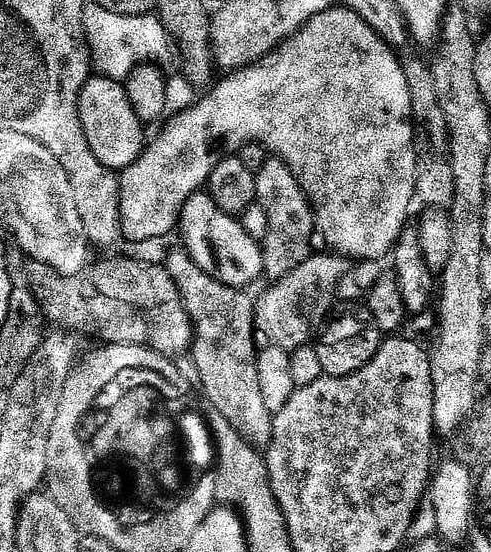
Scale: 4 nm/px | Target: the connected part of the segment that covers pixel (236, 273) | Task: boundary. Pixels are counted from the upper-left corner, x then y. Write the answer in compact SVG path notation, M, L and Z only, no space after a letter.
M195 193L182 205L180 231L182 243L190 254L189 262L203 273L233 289L246 287L264 275L262 248L259 240L248 237L241 222L235 216L226 215L212 201L208 193Z

